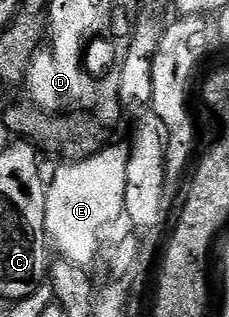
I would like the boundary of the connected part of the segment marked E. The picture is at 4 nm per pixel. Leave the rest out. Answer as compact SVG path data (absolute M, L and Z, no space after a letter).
M108 144L101 152L89 156L80 162L64 161L63 166L55 170L55 175L49 178L47 186L47 199L45 200L45 224L47 236L52 247L59 249L58 257L64 262L72 262L78 266L90 267L90 262L99 254L99 237L103 229L110 222L124 217L126 165L130 160L130 149L126 145L115 146Z

